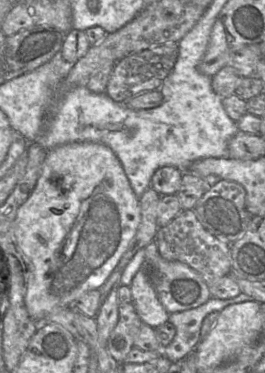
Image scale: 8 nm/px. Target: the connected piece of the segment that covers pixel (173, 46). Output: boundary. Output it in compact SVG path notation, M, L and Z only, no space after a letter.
M165 43L130 54L119 60L109 78L106 94L117 103L124 103L140 93L159 90L164 79L172 71L179 54L178 43Z

